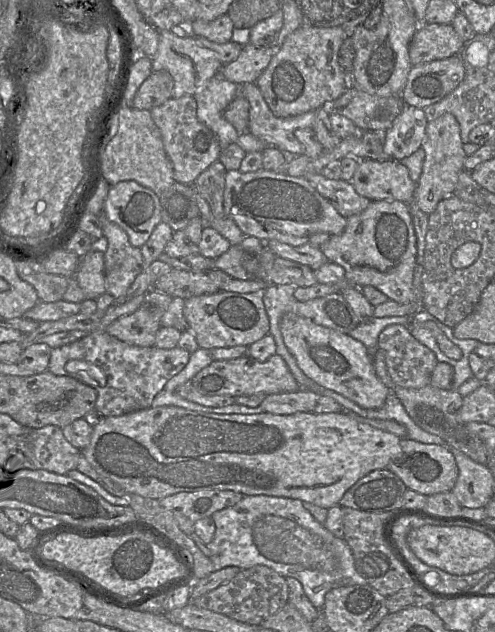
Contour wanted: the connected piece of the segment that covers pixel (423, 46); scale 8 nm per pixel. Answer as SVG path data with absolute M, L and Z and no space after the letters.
M422 23L409 46L411 64L418 65L459 54L464 43L452 24Z

